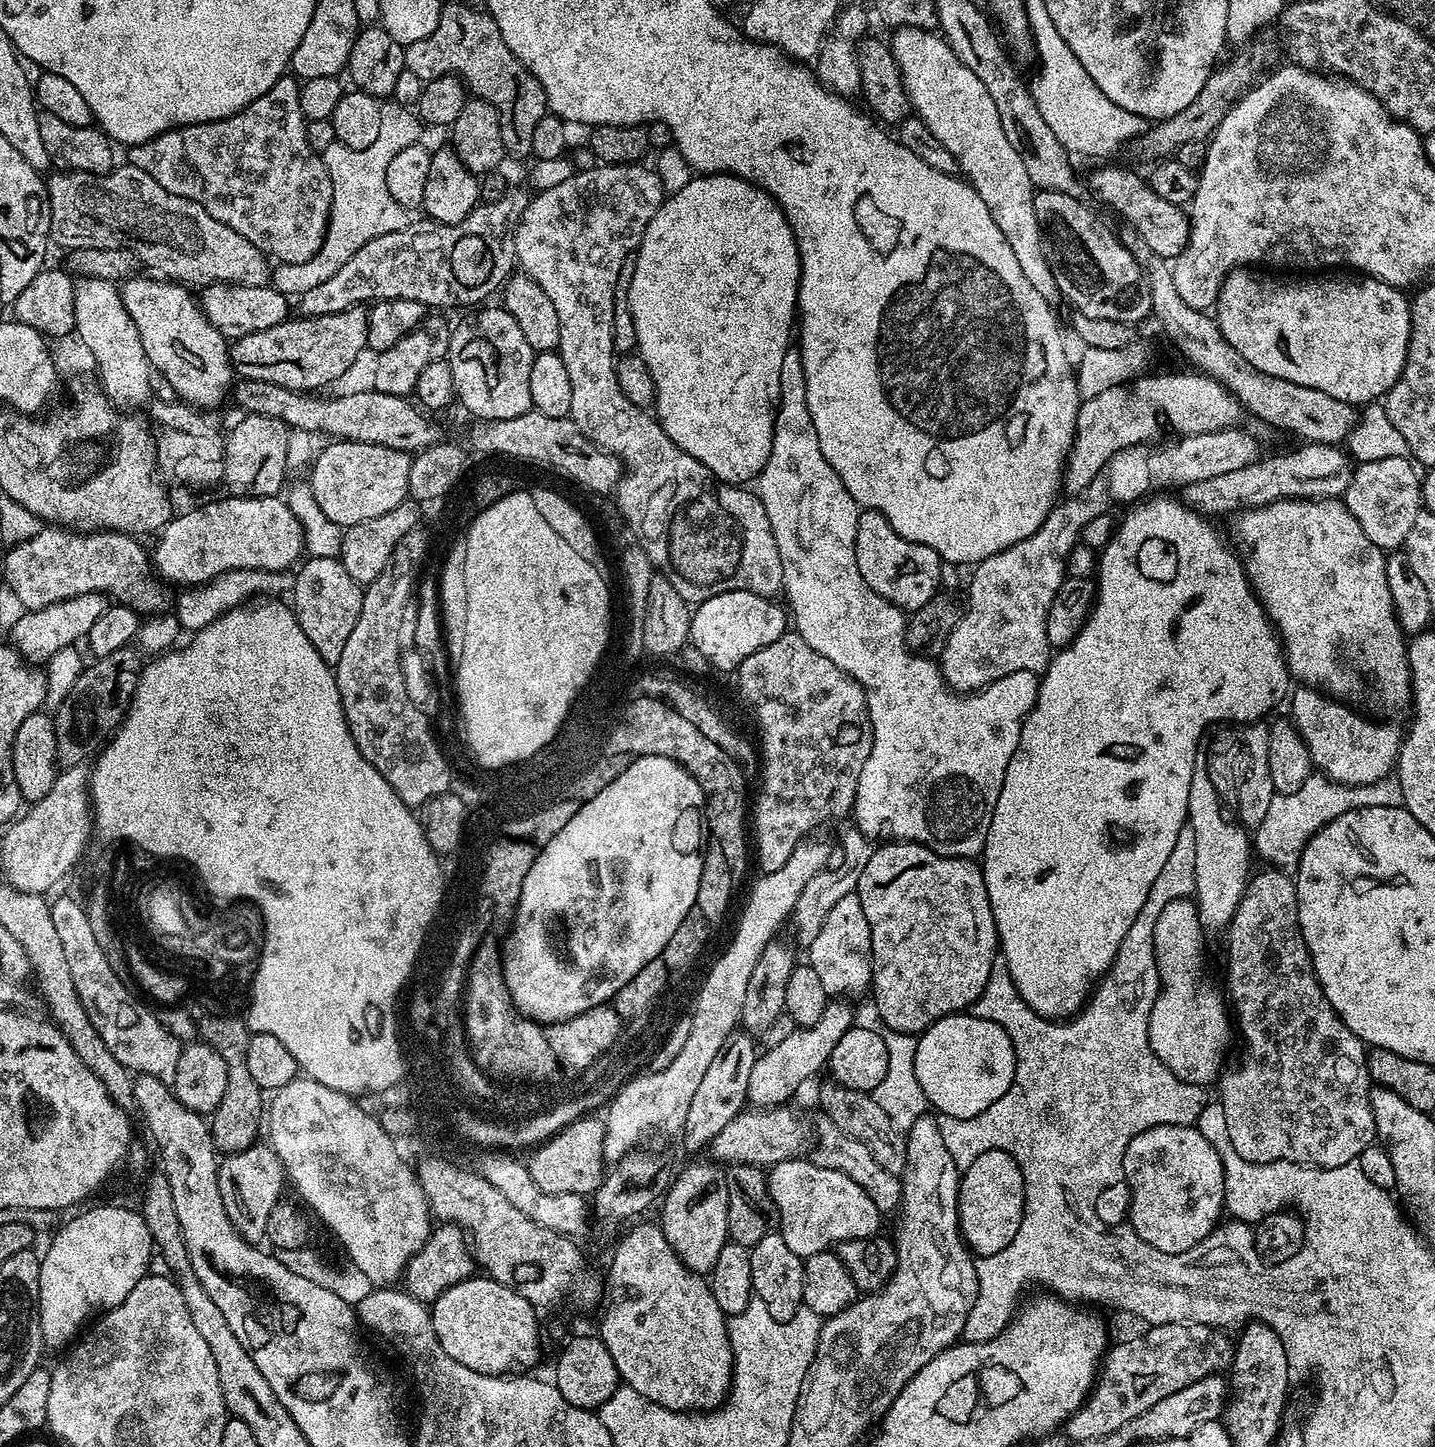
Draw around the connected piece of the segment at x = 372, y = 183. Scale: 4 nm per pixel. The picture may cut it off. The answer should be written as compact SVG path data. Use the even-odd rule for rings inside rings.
M397 102L388 103L381 109L378 135L374 138L373 145L356 151L334 142L323 152L332 188L332 213L323 246L319 248L318 254L314 254L314 258L307 259L306 262L279 263L270 278L276 291L287 296L299 296L312 290L332 278L366 241L381 237L382 234L397 232L409 225L407 209L388 190L386 169L399 150L421 141L424 124L409 107Z

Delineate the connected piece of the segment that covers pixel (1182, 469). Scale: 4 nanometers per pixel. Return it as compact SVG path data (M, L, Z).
M1233 426L1230 428L1223 428L1217 432L1207 432L1206 434L1198 434L1197 436L1189 436L1187 434L1181 435L1179 438L1172 438L1176 440L1164 440L1161 444L1151 444L1145 442L1136 444L1131 448L1123 448L1114 454L1114 458L1110 458L1110 462L1104 464L1103 470L1094 478L1094 482L1090 482L1087 489L1079 495L1069 495L1065 504L1063 502L1057 503L1052 511L1048 513L1044 524L1034 534L1030 534L1026 538L1022 538L1014 546L1010 546L1006 550L1002 550L998 554L994 554L990 558L981 560L979 564L971 569L972 581L968 584L968 605L963 605L962 615L956 622L956 628L948 635L948 644L940 651L938 657L938 672L942 677L944 675L943 683L947 685L953 693L956 694L975 694L980 689L985 688L987 684L992 684L998 678L1006 678L1010 674L1018 674L1019 672L1034 672L1042 674L1047 670L1050 663L1050 645L1046 638L1046 614L1050 610L1050 602L1054 602L1054 594L1058 594L1061 584L1066 579L1066 565L1068 562L1068 555L1073 548L1077 547L1078 539L1081 537L1081 532L1084 524L1090 522L1092 518L1098 517L1109 511L1108 503L1113 500L1116 504L1124 504L1123 506L1132 506L1137 502L1143 501L1149 494L1160 494L1163 488L1179 489L1181 486L1189 484L1190 482L1198 482L1206 478L1214 478L1218 474L1226 474L1230 470L1242 470L1248 464L1257 463L1258 456L1256 456L1256 440L1248 432L1243 432L1243 427Z

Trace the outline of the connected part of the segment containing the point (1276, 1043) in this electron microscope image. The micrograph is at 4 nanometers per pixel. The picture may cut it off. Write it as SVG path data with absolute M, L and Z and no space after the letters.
M1268 870L1260 872L1253 880L1249 879L1244 886L1244 893L1234 910L1234 918L1228 924L1228 996L1231 1011L1234 1013L1234 1028L1240 1031L1240 1040L1244 1049L1240 1052L1240 1061L1232 1069L1219 1077L1220 1096L1218 1102L1226 1114L1226 1130L1230 1134L1232 1149L1246 1162L1255 1164L1271 1164L1273 1160L1285 1160L1310 1168L1337 1168L1359 1161L1362 1150L1373 1147L1376 1140L1376 1127L1372 1118L1372 1108L1367 1099L1356 1093L1356 1064L1348 1057L1344 1044L1340 1041L1342 1025L1336 1011L1328 1004L1324 992L1312 975L1312 961L1308 958L1308 949L1300 938L1298 927L1298 906L1296 905L1296 881L1291 875L1283 876L1283 871Z

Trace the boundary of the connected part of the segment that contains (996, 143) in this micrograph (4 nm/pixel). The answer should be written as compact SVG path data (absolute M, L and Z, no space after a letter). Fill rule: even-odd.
M903 26L897 27L893 32L896 33L893 34L892 40L890 39L890 47L900 67L915 115L919 116L921 122L928 127L930 134L934 134L934 138L938 138L938 142L942 142L942 146L946 146L946 150L954 154L954 158L960 163L960 172L982 198L982 202L986 202L986 210L990 210L1006 242L1010 242L1010 250L1014 250L1014 258L1018 258L1018 266L1022 266L1022 274L1026 274L1030 286L1034 286L1034 290L1038 290L1042 298L1050 302L1055 301L1058 293L1054 274L1050 270L1048 259L1044 256L1044 238L1034 210L1036 192L1030 182L1030 174L1026 174L1026 165L1023 164L1022 158L1018 158L1018 150L1010 146L1010 141L1002 130L1002 122L998 119L998 106L994 106L994 98L990 98L986 86L982 86L978 74L974 74L970 66L963 64L958 54L954 54L954 50L948 45L943 35L926 28Z

